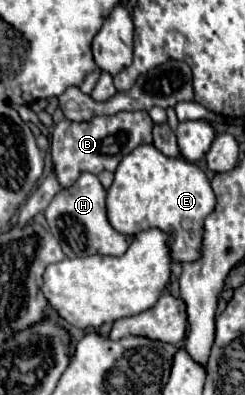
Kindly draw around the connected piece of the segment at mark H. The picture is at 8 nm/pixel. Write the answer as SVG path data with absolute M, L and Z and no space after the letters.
M83 173L69 189L61 189L51 201L51 205L45 209L45 217L55 239L59 239L63 245L69 245L75 257L95 253L119 257L129 247L127 239L109 225L105 211L105 189L99 179L91 173Z

